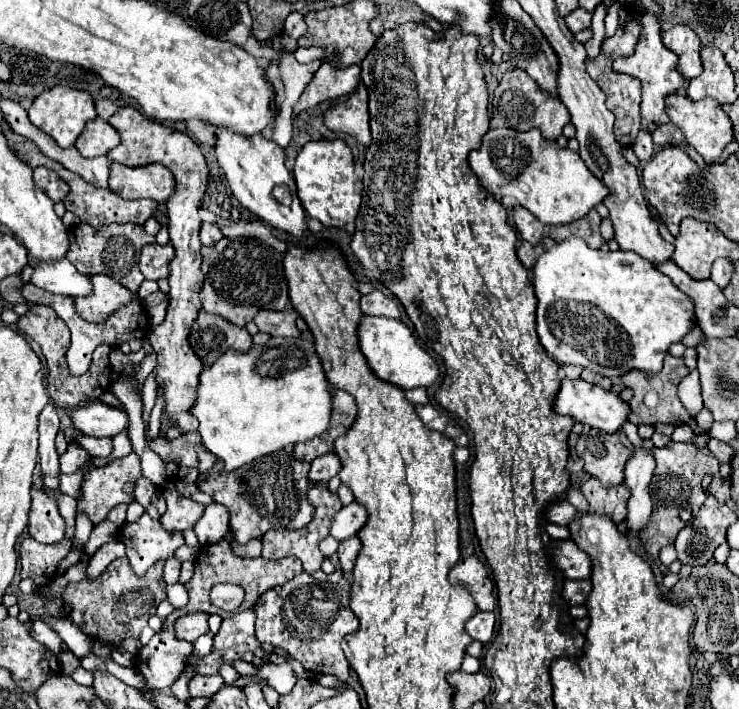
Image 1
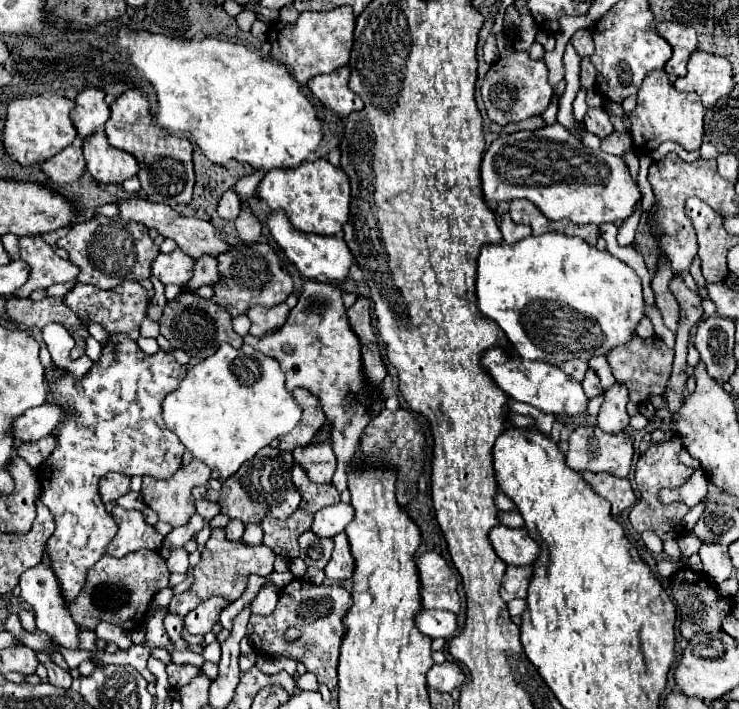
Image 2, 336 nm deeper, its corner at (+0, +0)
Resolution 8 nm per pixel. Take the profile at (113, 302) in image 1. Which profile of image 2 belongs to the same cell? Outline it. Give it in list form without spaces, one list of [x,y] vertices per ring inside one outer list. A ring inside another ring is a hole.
[[[21,237],[21,259],[29,263],[29,281],[15,293],[17,297],[29,297],[35,289],[45,289],[55,283],[77,281],[79,267],[69,259],[55,255],[53,247],[43,237]]]

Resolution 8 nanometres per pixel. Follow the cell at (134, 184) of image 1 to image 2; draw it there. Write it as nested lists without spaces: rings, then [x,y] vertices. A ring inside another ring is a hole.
[[[103,131],[83,139],[83,155],[87,163],[87,171],[99,183],[117,183],[137,177],[137,159],[133,155],[113,149],[107,143]]]

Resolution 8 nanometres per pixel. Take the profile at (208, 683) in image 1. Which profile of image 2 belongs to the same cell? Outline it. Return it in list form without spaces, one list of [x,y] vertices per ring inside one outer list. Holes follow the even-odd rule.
[[[167,665],[167,675],[169,675],[169,683],[173,689],[181,689],[185,687],[187,683],[191,683],[195,679],[195,675],[199,673],[199,667],[195,665]]]

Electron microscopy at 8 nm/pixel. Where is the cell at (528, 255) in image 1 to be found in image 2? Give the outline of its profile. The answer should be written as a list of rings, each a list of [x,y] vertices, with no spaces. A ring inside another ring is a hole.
[[[507,213],[501,215],[499,229],[501,229],[501,233],[503,233],[503,241],[505,241],[505,243],[511,243],[511,245],[531,235],[531,229],[529,229],[527,225],[517,225],[517,223],[513,223]]]

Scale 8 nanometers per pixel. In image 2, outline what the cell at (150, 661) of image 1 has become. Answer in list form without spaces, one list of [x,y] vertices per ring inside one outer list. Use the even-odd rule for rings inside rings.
[[[213,529],[211,537],[201,553],[201,561],[195,567],[195,583],[181,595],[175,595],[169,603],[169,613],[185,617],[191,609],[195,609],[197,605],[201,605],[203,601],[207,601],[211,595],[219,595],[225,601],[233,603],[235,599],[239,599],[243,595],[243,589],[247,585],[247,577],[251,573],[255,575],[269,575],[273,571],[273,561],[275,561],[275,553],[265,547],[265,545],[255,545],[249,547],[241,541],[231,543],[225,539],[225,531],[223,529]]]

